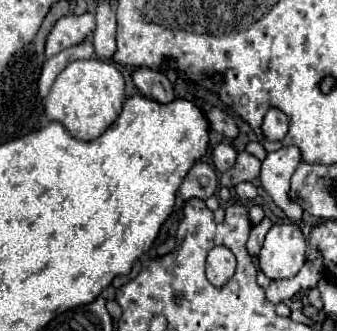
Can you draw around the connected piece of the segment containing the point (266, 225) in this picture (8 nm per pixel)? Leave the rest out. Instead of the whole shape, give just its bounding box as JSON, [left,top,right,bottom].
[246,217,272,255]

